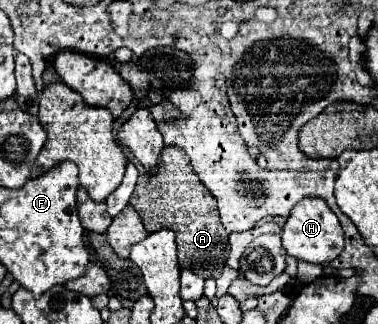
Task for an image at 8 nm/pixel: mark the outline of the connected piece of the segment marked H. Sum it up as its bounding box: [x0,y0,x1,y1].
[282,197,344,265]

